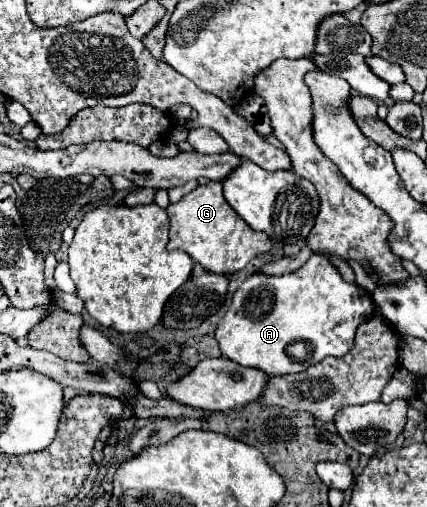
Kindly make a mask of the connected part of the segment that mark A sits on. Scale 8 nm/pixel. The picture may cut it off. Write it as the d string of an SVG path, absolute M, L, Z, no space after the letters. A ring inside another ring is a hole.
M313 255L303 263L303 267L299 267L299 271L285 273L279 277L257 273L247 277L243 285L233 293L231 307L217 325L215 339L219 341L223 357L233 359L243 367L263 369L271 377L301 373L329 355L337 357L347 355L355 343L355 329L373 315L375 315L373 297L357 283L343 281L339 271L327 257Z

